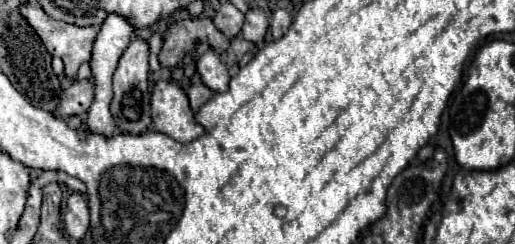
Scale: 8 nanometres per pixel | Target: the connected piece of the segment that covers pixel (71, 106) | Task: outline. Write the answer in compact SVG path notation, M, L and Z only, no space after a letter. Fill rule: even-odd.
M92 80L84 82L72 82L68 88L62 90L60 102L56 110L52 112L56 118L70 118L70 116L82 116L88 112L88 106L94 98L94 86Z

